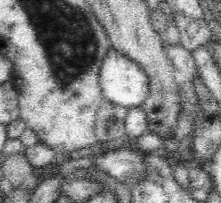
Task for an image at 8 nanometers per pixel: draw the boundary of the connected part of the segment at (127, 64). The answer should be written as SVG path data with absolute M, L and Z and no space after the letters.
M111 49L99 71L103 99L122 107L141 107L150 86L145 71L126 55Z

